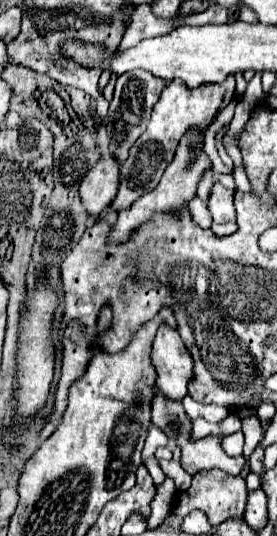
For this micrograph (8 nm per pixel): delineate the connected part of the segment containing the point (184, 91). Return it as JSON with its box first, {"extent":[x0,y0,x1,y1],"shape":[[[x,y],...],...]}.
{"extent":[106,74,236,212],"shape":[[[233,74],[221,83],[204,84],[202,88],[196,88],[196,90],[186,88],[182,84],[182,80],[172,80],[164,88],[158,104],[154,106],[146,132],[140,136],[140,140],[134,144],[134,148],[130,148],[130,156],[128,156],[126,164],[120,164],[120,188],[114,198],[114,204],[106,212],[110,212],[110,210],[118,212],[122,208],[130,208],[130,204],[134,200],[138,200],[146,192],[154,190],[162,172],[172,162],[180,138],[188,130],[198,130],[200,134],[204,134],[208,130],[208,126],[216,120],[218,112],[222,112],[230,104],[230,100],[234,98],[235,94],[236,81]]]}

